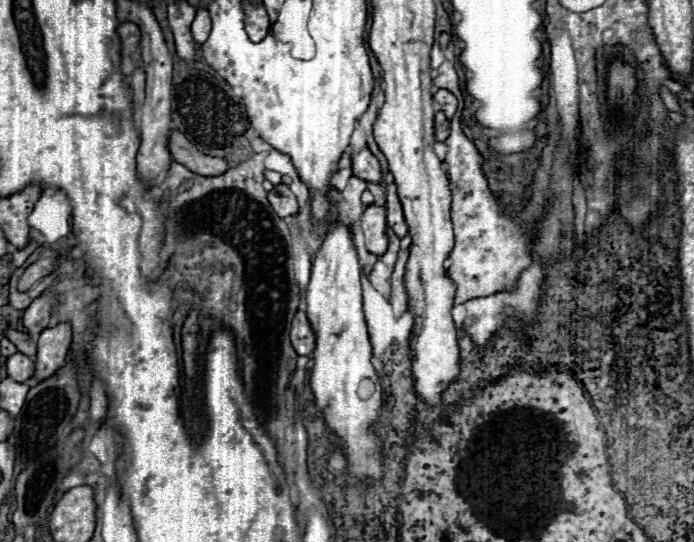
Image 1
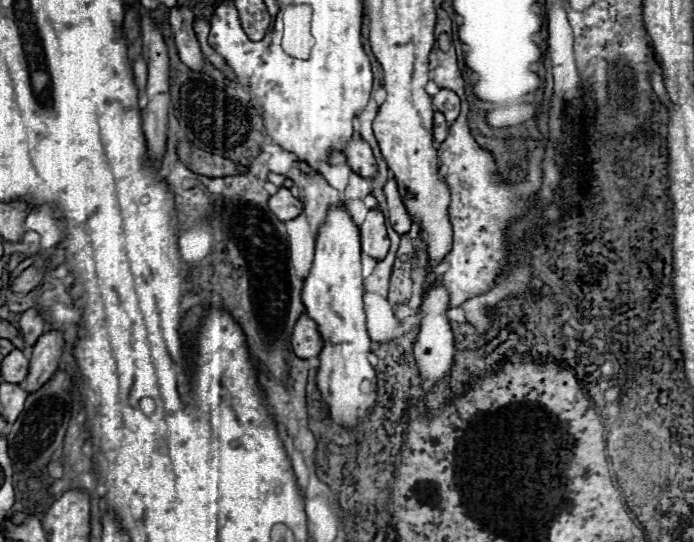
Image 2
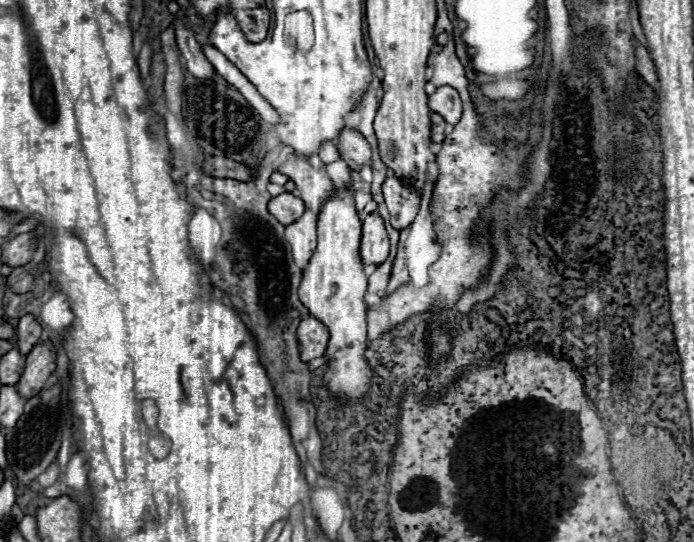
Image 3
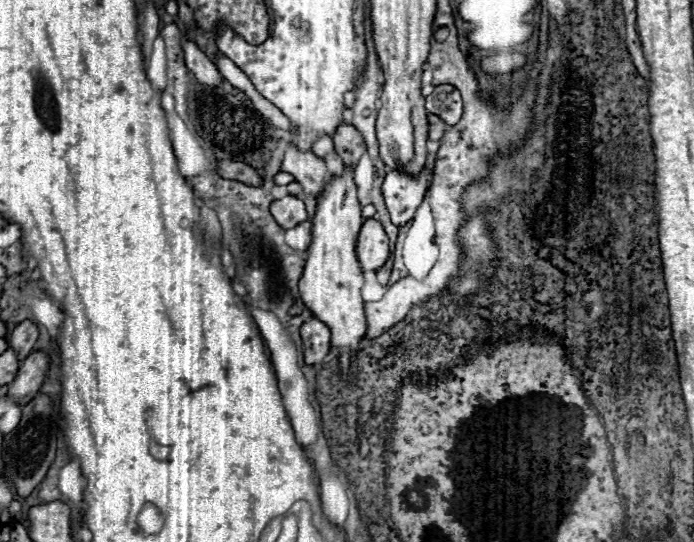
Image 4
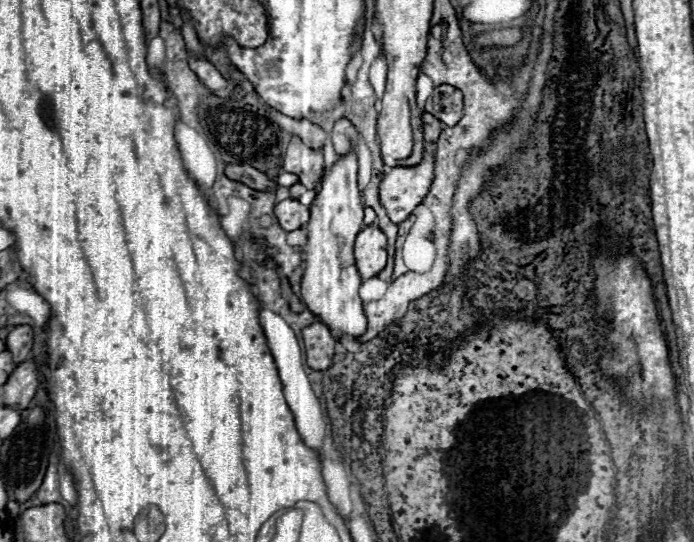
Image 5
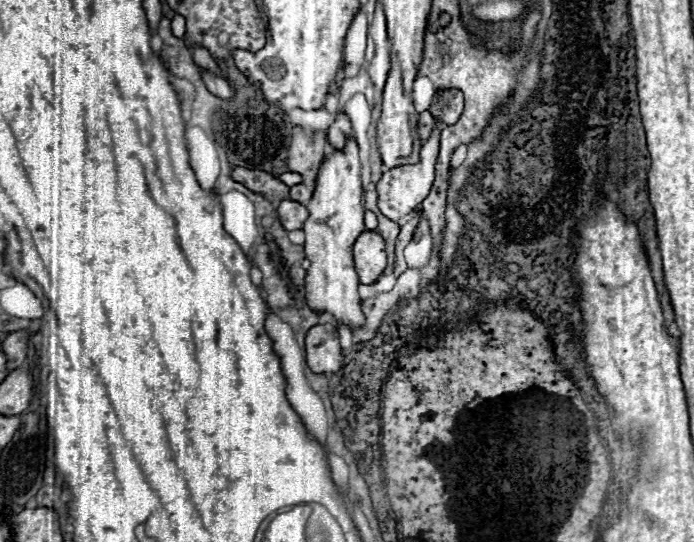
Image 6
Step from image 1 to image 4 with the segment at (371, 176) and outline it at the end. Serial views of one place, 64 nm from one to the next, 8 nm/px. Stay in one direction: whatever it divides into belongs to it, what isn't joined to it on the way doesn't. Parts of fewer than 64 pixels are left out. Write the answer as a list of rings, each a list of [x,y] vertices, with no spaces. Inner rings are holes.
[[[340,124],[336,128],[336,132],[332,134],[332,140],[334,140],[334,148],[336,148],[336,154],[346,162],[346,164],[356,164],[360,160],[358,156],[358,138],[360,138],[360,156],[362,152],[366,150],[364,146],[364,140],[362,136],[358,134],[358,130],[352,126],[352,124]]]

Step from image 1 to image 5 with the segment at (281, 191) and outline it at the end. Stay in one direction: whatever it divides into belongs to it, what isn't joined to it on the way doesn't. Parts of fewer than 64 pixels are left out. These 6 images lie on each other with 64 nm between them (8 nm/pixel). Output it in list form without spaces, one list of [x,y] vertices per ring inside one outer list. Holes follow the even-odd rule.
[[[292,198],[278,202],[274,208],[274,214],[276,214],[280,226],[288,232],[302,228],[308,222],[308,208],[304,204],[300,204],[298,200],[292,200]]]

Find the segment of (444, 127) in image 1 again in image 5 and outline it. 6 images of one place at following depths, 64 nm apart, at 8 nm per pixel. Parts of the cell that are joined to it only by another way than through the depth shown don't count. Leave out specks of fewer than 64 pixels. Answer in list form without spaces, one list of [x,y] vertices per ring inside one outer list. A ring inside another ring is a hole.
[[[428,112],[422,114],[422,122],[424,122],[424,140],[426,142],[436,142],[444,124],[438,118],[434,118],[432,114],[428,114]]]

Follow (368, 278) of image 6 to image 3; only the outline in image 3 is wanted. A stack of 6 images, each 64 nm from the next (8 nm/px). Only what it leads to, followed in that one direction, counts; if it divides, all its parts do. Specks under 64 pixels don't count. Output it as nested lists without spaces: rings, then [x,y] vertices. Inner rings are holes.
[[[376,214],[366,216],[362,224],[360,256],[364,264],[376,264],[376,266],[388,258],[388,234],[384,228],[384,220]]]

